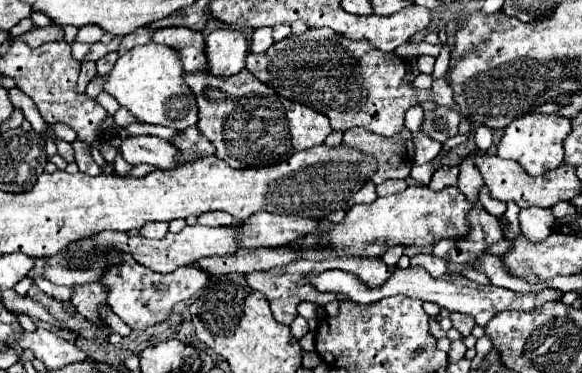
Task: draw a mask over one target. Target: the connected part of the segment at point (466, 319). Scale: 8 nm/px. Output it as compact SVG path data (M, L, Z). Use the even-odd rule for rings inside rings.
M452 312L450 314L450 320L452 320L452 324L454 324L454 328L458 330L458 332L462 332L464 336L468 336L470 334L470 330L476 326L476 322L472 320L472 316L468 316L468 314L456 314L456 312Z

